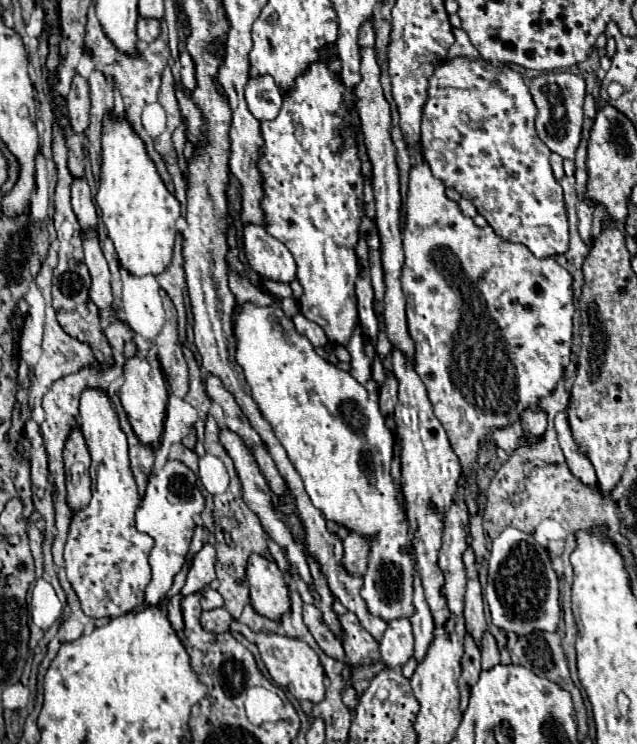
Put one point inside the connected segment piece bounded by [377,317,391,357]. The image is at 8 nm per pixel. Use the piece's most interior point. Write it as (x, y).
(383, 347)

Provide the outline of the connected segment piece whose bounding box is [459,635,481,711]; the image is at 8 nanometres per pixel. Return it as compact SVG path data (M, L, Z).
M471 635L465 637L465 655L463 655L461 667L463 667L463 673L459 677L459 691L461 691L459 707L461 707L461 711L465 711L469 705L469 691L477 683L479 673L481 673L481 651L473 643Z

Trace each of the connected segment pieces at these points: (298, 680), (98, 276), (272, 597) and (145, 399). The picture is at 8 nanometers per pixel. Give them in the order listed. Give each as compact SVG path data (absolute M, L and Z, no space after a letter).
M247 625L243 627L243 637L247 637L247 641L257 645L271 679L281 689L289 691L299 701L309 699L311 703L319 703L323 699L323 695L325 695L325 683L323 683L325 671L319 663L317 653L305 641L293 639L293 637L287 637L287 635L277 635L277 633L255 633Z
M81 229L81 241L85 251L85 265L91 273L91 299L95 299L95 305L99 311L103 311L103 319L111 319L111 275L107 261L101 253L97 233L95 229Z
M253 553L247 561L247 583L251 589L251 605L259 615L281 619L289 609L289 589L283 573L271 557Z
M147 357L127 359L125 383L119 393L121 393L121 405L129 417L129 423L133 427L133 433L137 435L137 439L141 443L157 449L161 445L163 421L165 421L165 411L167 411L167 381L161 373L161 367L157 363L149 363Z

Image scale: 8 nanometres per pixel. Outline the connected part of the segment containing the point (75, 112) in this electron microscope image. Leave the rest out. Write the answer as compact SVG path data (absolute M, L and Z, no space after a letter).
M75 75L73 83L71 83L71 91L67 95L67 109L71 115L71 125L75 127L75 131L79 131L81 135L87 131L89 125L89 83L85 77Z

